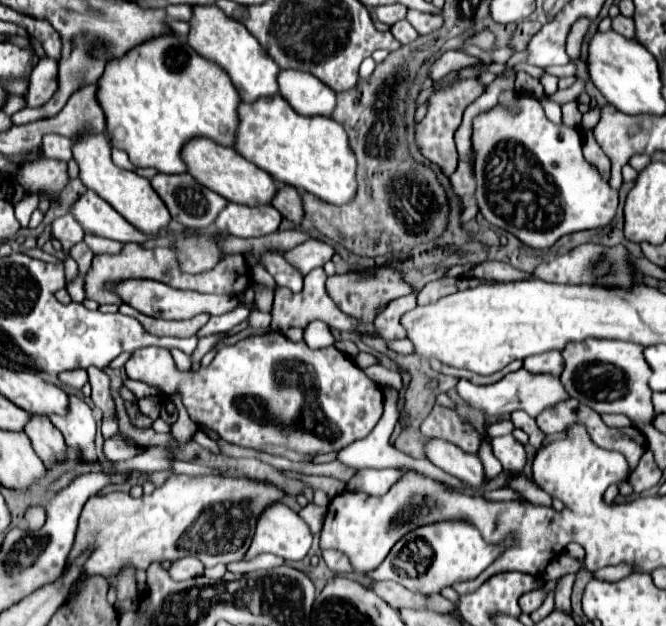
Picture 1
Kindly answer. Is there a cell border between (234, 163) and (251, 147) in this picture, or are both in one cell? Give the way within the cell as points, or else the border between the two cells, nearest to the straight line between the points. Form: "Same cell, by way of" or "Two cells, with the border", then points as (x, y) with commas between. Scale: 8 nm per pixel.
Two cells, with the border (233, 147), (242, 158), (270, 174), (277, 181), (278, 185)

